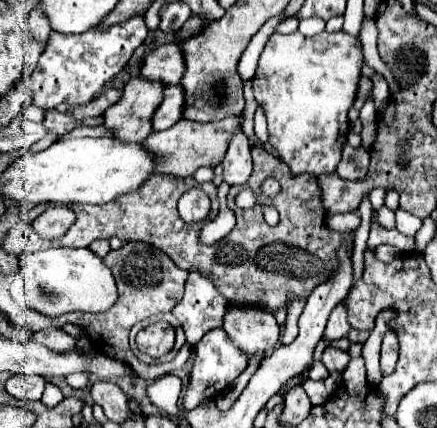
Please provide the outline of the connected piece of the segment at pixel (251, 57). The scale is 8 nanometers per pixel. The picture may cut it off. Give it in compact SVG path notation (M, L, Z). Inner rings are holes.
M275 16L275 18L267 20L267 22L263 24L263 28L261 28L261 30L251 38L251 42L247 44L245 52L241 54L241 58L239 58L239 62L237 62L237 74L239 74L239 78L241 78L243 82L253 80L255 70L257 70L259 54L261 54L261 50L263 50L265 42L267 42L267 38L273 34L275 26L277 26L281 20L283 20L283 18L279 18L279 16Z

